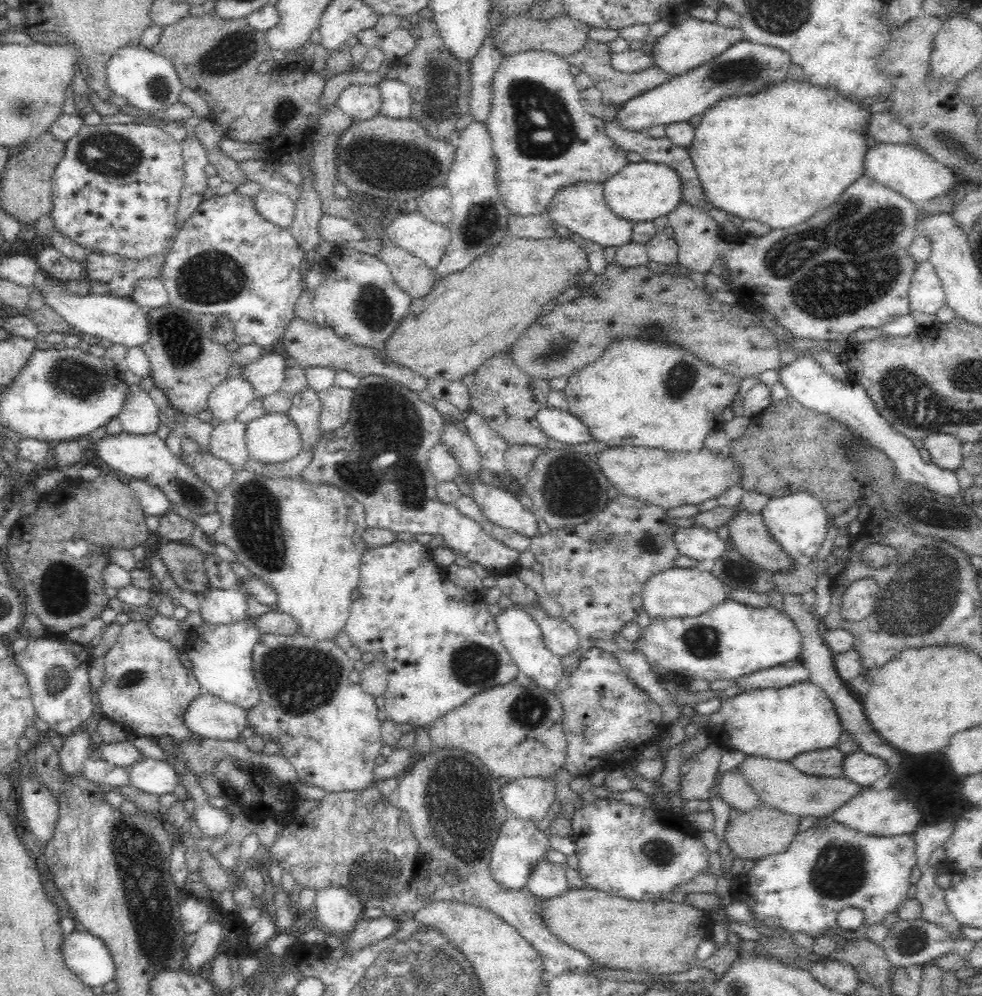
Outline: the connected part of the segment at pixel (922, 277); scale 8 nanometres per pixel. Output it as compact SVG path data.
M929 260L917 266L910 282L909 312L918 311L934 314L939 308L946 305L946 297L942 283L931 267Z

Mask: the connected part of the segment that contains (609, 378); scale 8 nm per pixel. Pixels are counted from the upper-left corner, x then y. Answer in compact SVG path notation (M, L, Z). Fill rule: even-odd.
M619 340L610 344L598 360L567 380L565 395L569 413L584 423L594 441L603 442L608 447L630 445L668 453L689 453L704 447L707 436L722 428L722 411L736 398L740 382L740 377L712 368L676 346L644 340Z

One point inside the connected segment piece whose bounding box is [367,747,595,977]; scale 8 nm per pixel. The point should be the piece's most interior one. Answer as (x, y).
(455, 808)

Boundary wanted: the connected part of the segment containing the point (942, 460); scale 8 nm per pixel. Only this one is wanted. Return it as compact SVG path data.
M932 433L923 440L923 446L929 452L932 464L944 470L956 471L961 468L962 444L958 437L942 433Z

